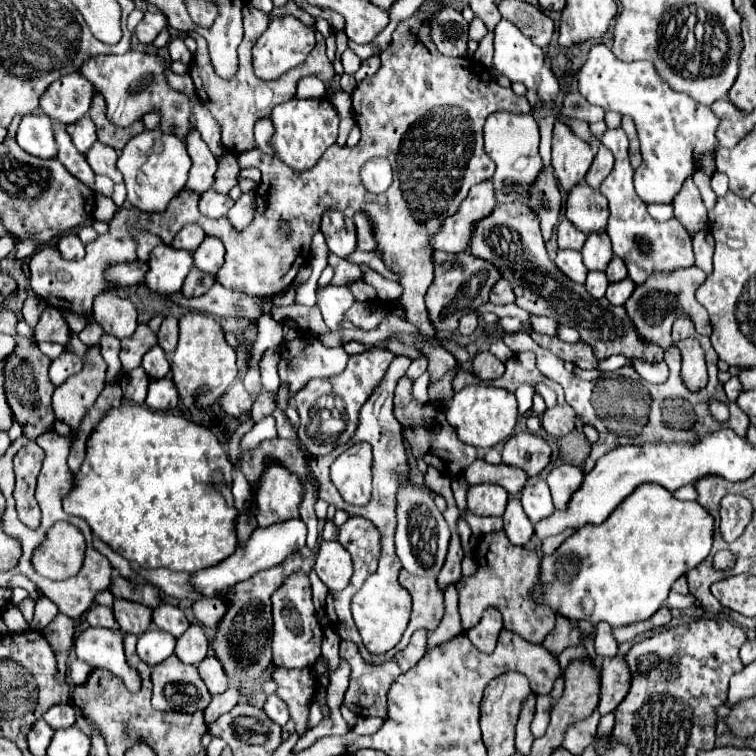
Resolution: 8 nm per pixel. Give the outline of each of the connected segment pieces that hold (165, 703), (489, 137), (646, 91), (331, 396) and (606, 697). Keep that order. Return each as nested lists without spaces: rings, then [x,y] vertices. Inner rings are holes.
[[[176,655],[152,669],[152,707],[158,711],[194,713],[206,709],[210,693],[194,665],[184,665]]]
[[[494,113],[488,117],[484,125],[484,149],[490,155],[490,159],[496,163],[496,173],[494,173],[494,187],[496,193],[506,193],[512,197],[522,195],[528,197],[528,183],[536,179],[542,159],[538,155],[538,143],[540,143],[540,131],[538,123],[530,113],[526,115],[514,115],[514,113]]]
[[[594,45],[590,49],[588,61],[578,73],[578,89],[588,99],[588,103],[602,107],[604,111],[616,111],[620,115],[630,115],[636,123],[638,137],[640,137],[640,151],[642,151],[642,165],[636,169],[634,185],[636,193],[646,203],[672,203],[674,195],[680,191],[682,183],[694,175],[698,169],[698,161],[694,159],[694,149],[718,149],[720,143],[716,139],[716,129],[720,119],[714,115],[710,107],[696,103],[690,95],[674,91],[654,69],[650,61],[620,61],[606,45]]]
[[[382,347],[364,351],[358,355],[350,355],[350,361],[340,375],[312,379],[294,395],[294,401],[296,401],[298,413],[300,413],[298,435],[300,435],[302,443],[308,447],[312,457],[326,455],[326,453],[334,451],[338,445],[346,445],[352,439],[352,435],[358,427],[360,407],[368,401],[372,391],[380,385],[386,369],[394,357],[396,355],[392,351],[382,349]]]
[[[622,657],[604,659],[602,667],[604,667],[604,675],[602,675],[602,693],[600,693],[598,711],[600,715],[606,715],[612,713],[628,695],[632,675]]]

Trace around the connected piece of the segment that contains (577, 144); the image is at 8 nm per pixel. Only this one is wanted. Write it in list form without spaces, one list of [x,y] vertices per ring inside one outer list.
[[[556,121],[552,141],[552,167],[562,189],[570,191],[574,185],[582,183],[592,161],[592,147],[580,137],[576,137],[568,125]]]

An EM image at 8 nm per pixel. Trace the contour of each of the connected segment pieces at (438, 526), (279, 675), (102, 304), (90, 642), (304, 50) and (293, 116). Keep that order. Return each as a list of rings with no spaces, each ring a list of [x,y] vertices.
[[[410,479],[402,481],[396,493],[396,535],[394,547],[396,555],[402,561],[402,567],[412,575],[428,575],[436,577],[444,565],[448,543],[450,543],[450,527],[444,521],[442,513],[434,505],[432,493],[426,485],[416,485]]]
[[[272,669],[272,681],[278,685],[276,695],[288,705],[290,717],[296,723],[298,735],[308,731],[308,713],[316,695],[316,679],[310,675],[310,669]]]
[[[102,293],[94,299],[92,315],[96,323],[110,335],[124,339],[136,331],[136,309],[130,299],[122,299],[114,293]]]
[[[88,627],[80,631],[74,641],[76,657],[86,661],[92,669],[106,669],[124,679],[130,691],[140,689],[140,675],[126,663],[124,643],[120,631],[108,631],[104,627]]]
[[[296,17],[272,19],[268,29],[262,33],[262,37],[256,41],[256,45],[252,49],[255,75],[260,79],[278,79],[278,75],[282,75],[284,71],[304,63],[304,59],[316,45],[314,33],[316,33],[314,27],[304,25]]]
[[[322,97],[322,99],[292,99],[288,103],[282,103],[276,107],[272,121],[276,133],[270,139],[270,147],[292,169],[306,171],[318,163],[318,159],[330,145],[336,143],[340,117],[332,107],[332,103],[326,97]]]

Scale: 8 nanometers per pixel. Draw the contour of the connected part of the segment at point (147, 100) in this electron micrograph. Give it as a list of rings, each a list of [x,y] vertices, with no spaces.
[[[128,51],[124,55],[96,55],[84,63],[80,73],[94,83],[94,87],[104,95],[106,99],[106,115],[112,123],[118,127],[128,127],[134,121],[142,119],[148,111],[158,111],[162,115],[160,129],[164,133],[176,135],[178,139],[186,141],[188,133],[194,129],[192,125],[192,103],[190,99],[172,89],[166,79],[166,69],[170,63],[158,55],[156,51],[144,53],[144,51]]]

